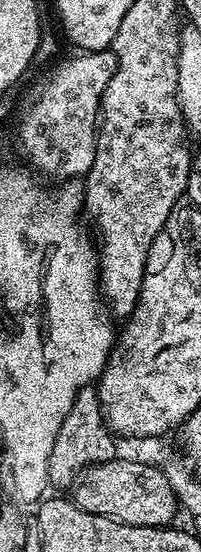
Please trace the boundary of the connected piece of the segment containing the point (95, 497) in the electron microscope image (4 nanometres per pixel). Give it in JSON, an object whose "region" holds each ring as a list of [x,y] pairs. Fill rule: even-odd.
{"region":[[[124,457],[86,467],[71,488],[71,498],[87,513],[136,527],[168,527],[179,514],[177,496],[162,468]]]}

